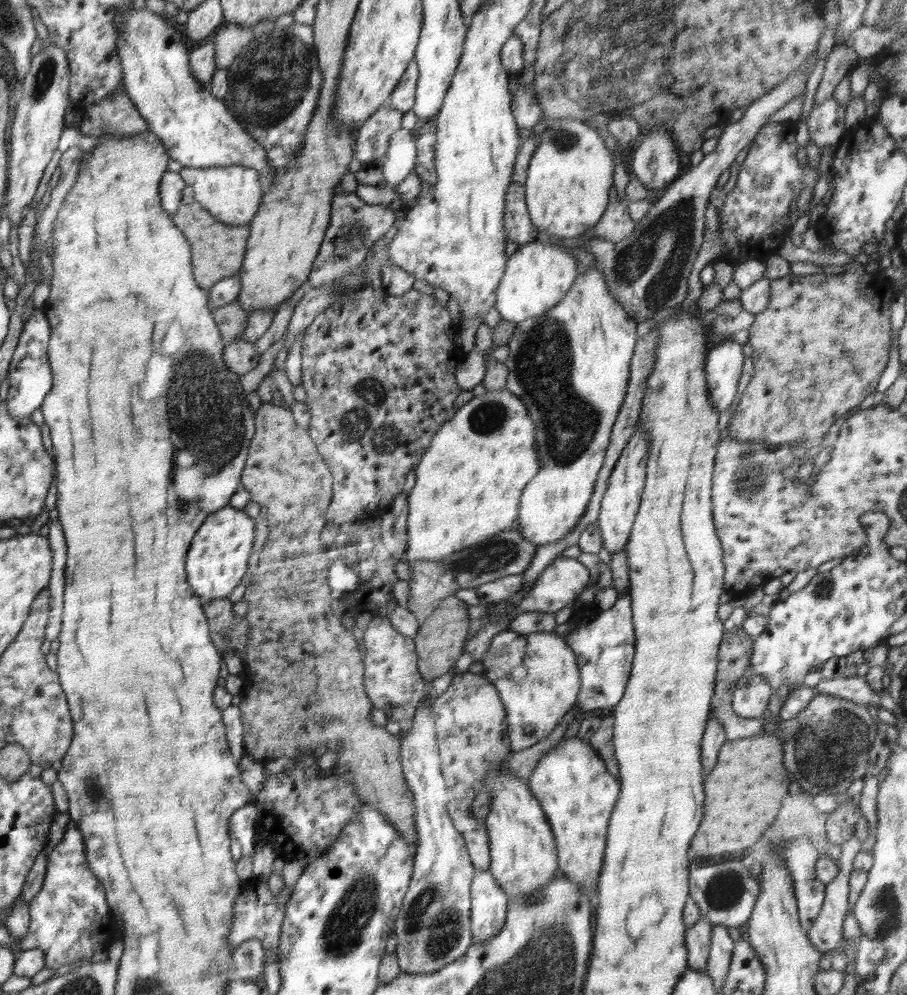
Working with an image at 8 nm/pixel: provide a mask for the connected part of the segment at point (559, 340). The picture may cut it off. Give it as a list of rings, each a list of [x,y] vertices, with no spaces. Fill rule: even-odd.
[[[589,266],[577,275],[568,293],[548,312],[517,323],[507,344],[510,352],[504,362],[509,370],[505,388],[524,401],[538,438],[541,468],[524,488],[516,518],[523,538],[537,547],[564,538],[584,515],[604,465],[612,427],[628,391],[638,322],[628,315],[626,307],[614,295],[608,293],[604,273],[597,267]]]

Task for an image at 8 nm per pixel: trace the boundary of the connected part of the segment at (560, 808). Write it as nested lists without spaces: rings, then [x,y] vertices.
[[[576,734],[558,742],[556,747],[552,747],[546,755],[540,757],[528,783],[530,792],[538,799],[550,823],[557,846],[559,872],[566,875],[568,880],[580,883],[580,889],[589,898],[602,870],[610,815],[620,794],[618,779],[608,772],[604,759],[598,755],[596,749]]]

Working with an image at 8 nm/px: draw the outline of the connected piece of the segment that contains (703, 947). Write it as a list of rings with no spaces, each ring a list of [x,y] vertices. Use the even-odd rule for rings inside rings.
[[[700,918],[692,927],[686,929],[687,966],[697,972],[706,972],[711,948],[712,926],[715,924],[708,919]]]

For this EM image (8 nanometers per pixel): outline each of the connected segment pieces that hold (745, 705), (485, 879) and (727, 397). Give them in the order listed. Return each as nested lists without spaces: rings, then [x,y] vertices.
[[[750,664],[735,683],[732,699],[734,714],[747,719],[762,717],[772,692],[772,686],[756,674]]]
[[[489,869],[476,871],[471,882],[470,932],[473,944],[491,940],[506,921],[510,898]]]
[[[724,338],[708,350],[704,376],[706,388],[716,406],[714,410],[718,410],[718,415],[729,410],[734,402],[744,359],[742,346],[736,339],[734,341],[731,338]]]

